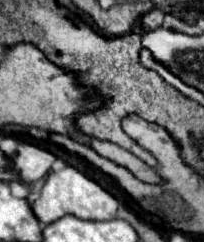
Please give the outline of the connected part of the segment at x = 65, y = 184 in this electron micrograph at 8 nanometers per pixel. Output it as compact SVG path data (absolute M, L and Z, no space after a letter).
M63 167L47 175L45 185L41 187L41 195L31 203L31 209L39 223L49 225L63 215L75 215L79 219L89 219L89 221L109 221L115 217L117 205L119 205L117 199L111 193L107 193L103 187L99 187L95 181L87 179L75 167Z

